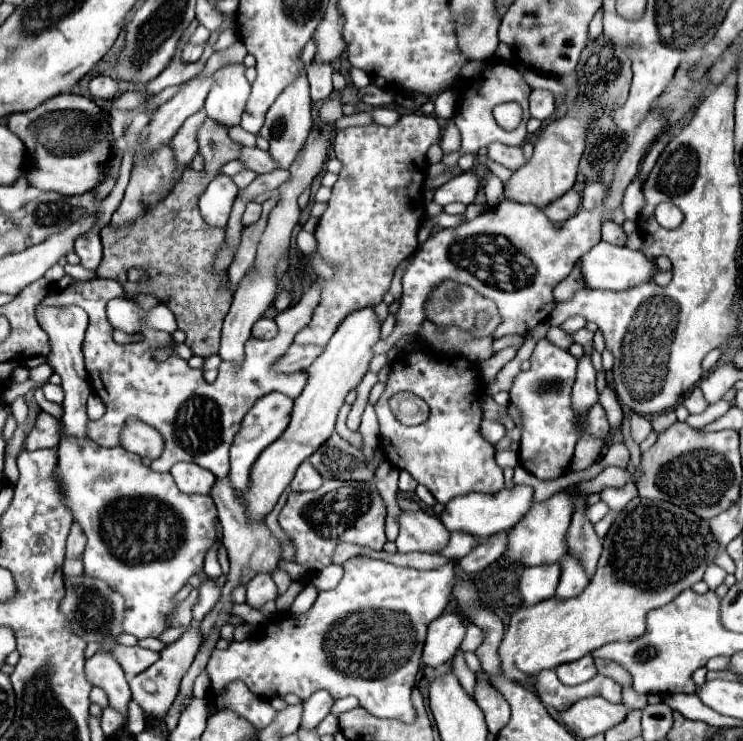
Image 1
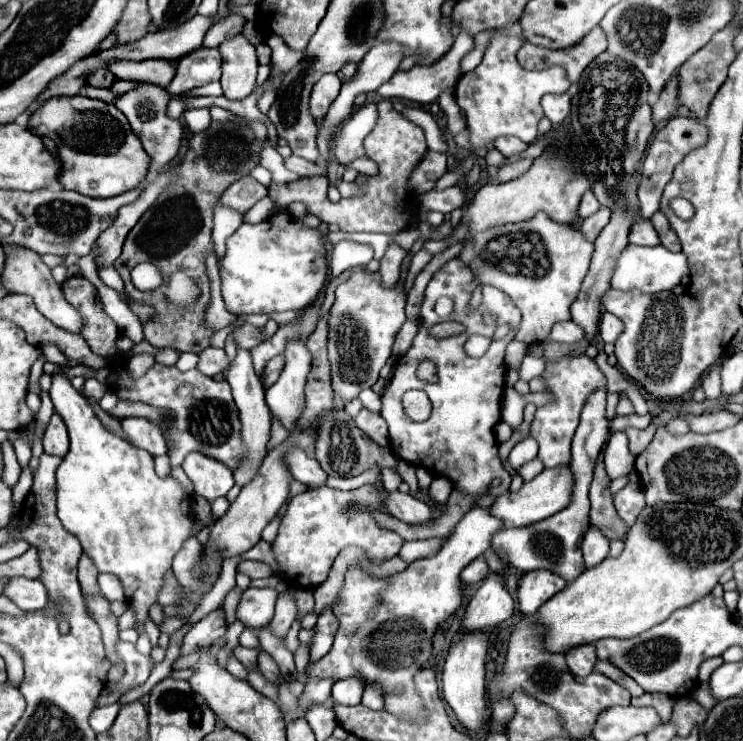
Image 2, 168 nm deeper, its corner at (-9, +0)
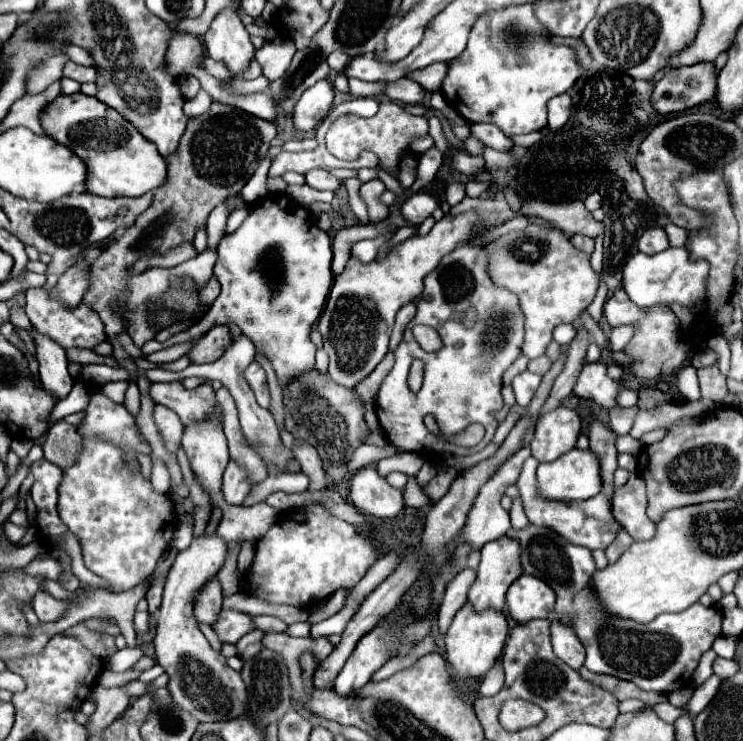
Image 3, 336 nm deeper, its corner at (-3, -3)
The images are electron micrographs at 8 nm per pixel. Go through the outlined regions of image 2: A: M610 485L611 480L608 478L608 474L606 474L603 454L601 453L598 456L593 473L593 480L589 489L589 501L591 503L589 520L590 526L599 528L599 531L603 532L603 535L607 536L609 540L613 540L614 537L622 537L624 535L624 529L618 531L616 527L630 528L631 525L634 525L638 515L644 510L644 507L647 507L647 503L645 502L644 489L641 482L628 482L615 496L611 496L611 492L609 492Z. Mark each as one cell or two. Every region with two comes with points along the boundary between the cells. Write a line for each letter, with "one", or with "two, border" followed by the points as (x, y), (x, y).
A: two, border (613, 496), (613, 507), (617, 515), (627, 526)

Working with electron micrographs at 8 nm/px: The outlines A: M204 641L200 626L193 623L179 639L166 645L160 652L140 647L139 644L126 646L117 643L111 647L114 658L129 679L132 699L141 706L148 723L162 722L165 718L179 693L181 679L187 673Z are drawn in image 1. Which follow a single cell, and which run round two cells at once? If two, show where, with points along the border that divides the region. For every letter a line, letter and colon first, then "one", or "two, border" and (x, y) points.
A: two, border (160, 652), (159, 657), (146, 669), (129, 679)

